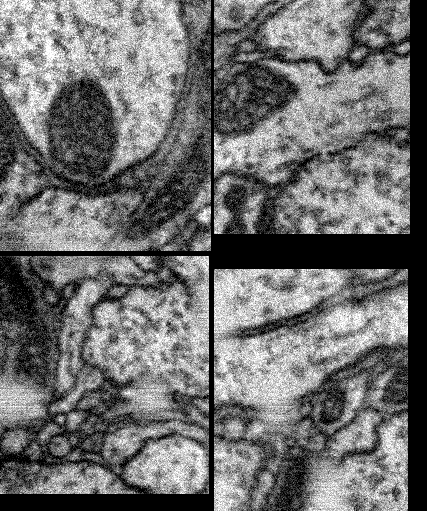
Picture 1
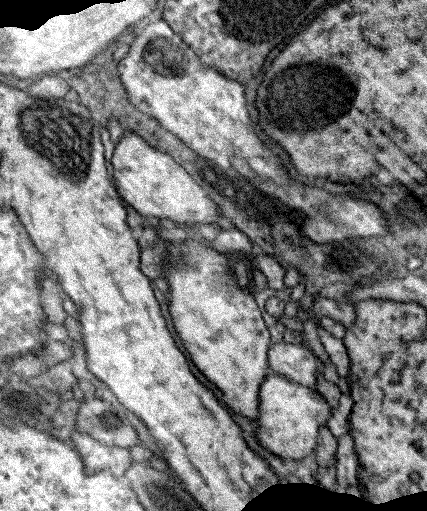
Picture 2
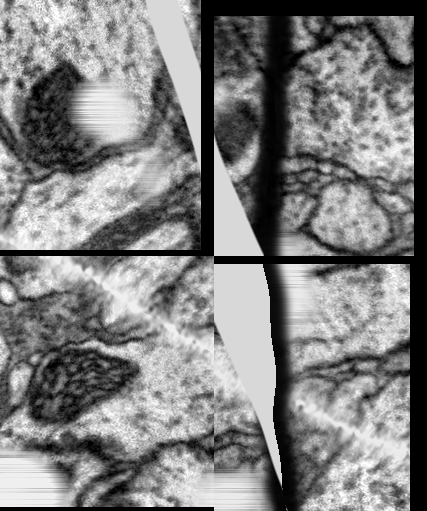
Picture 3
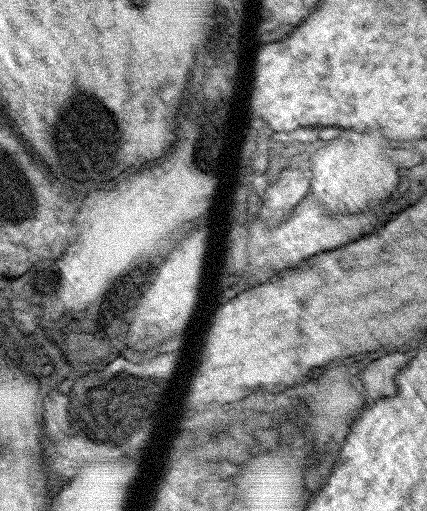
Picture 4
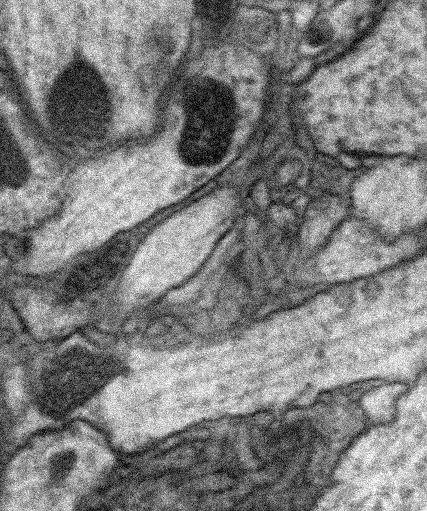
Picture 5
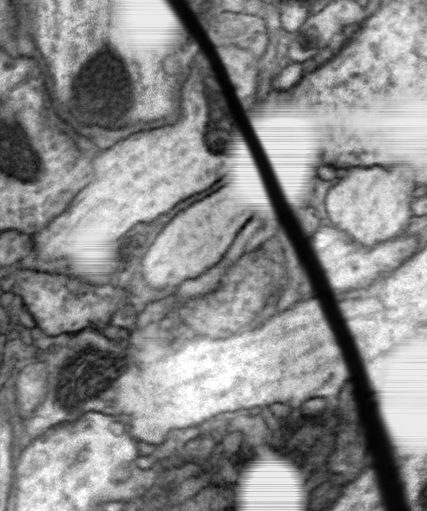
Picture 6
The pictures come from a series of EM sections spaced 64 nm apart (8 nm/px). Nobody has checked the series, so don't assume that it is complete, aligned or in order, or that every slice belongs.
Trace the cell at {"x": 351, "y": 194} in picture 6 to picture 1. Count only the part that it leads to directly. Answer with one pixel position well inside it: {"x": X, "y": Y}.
{"x": 175, "y": 470}

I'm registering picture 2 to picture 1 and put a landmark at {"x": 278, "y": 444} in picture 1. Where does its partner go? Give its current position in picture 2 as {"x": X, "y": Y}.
{"x": 64, "y": 380}

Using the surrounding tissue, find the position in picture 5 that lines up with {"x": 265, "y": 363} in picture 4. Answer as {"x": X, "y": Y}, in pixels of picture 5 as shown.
{"x": 284, "y": 383}

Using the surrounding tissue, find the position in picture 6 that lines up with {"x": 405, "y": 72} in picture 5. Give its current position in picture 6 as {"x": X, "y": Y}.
{"x": 389, "y": 79}

